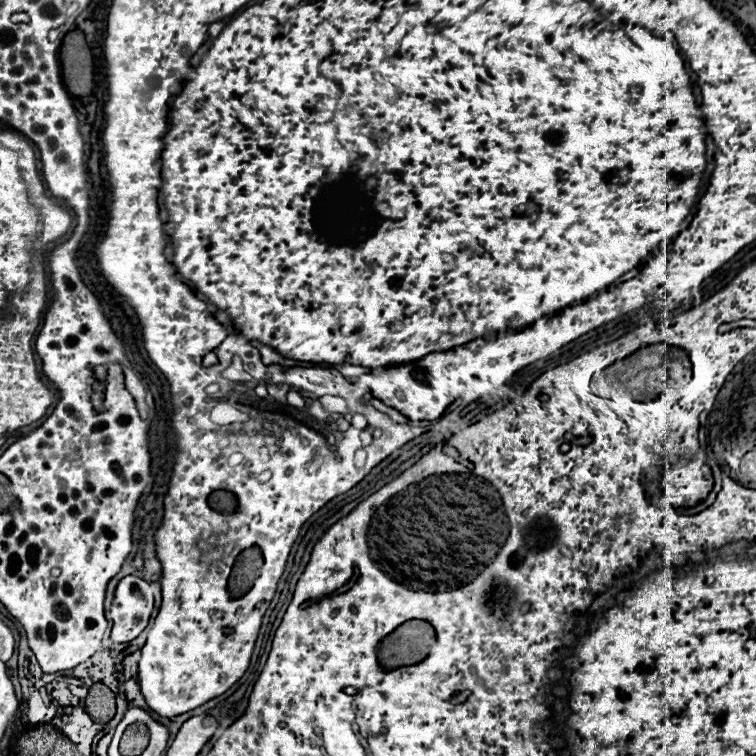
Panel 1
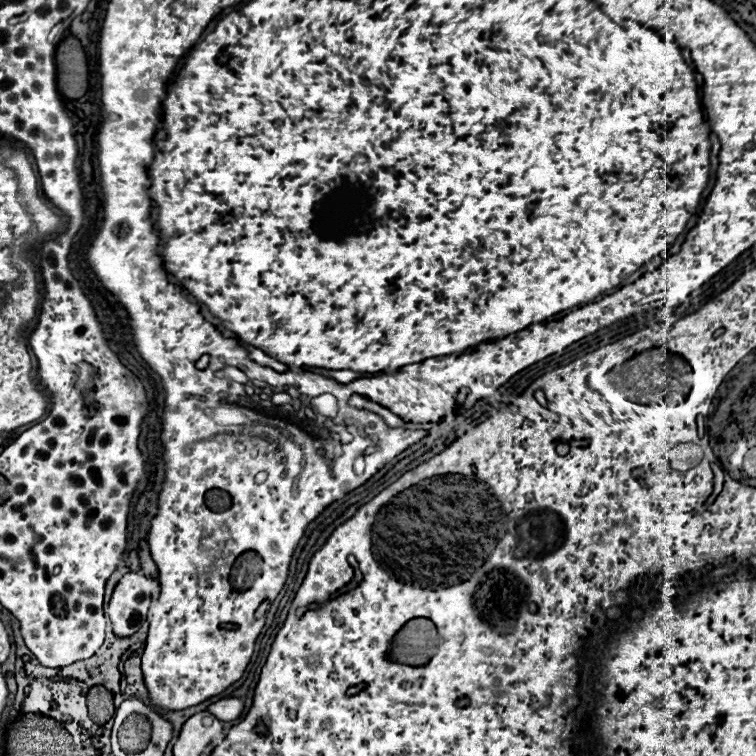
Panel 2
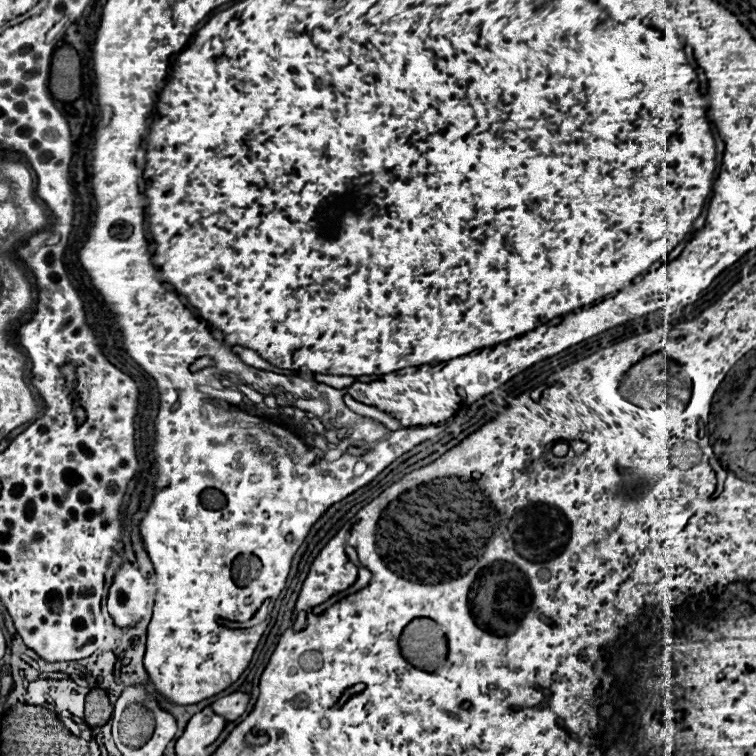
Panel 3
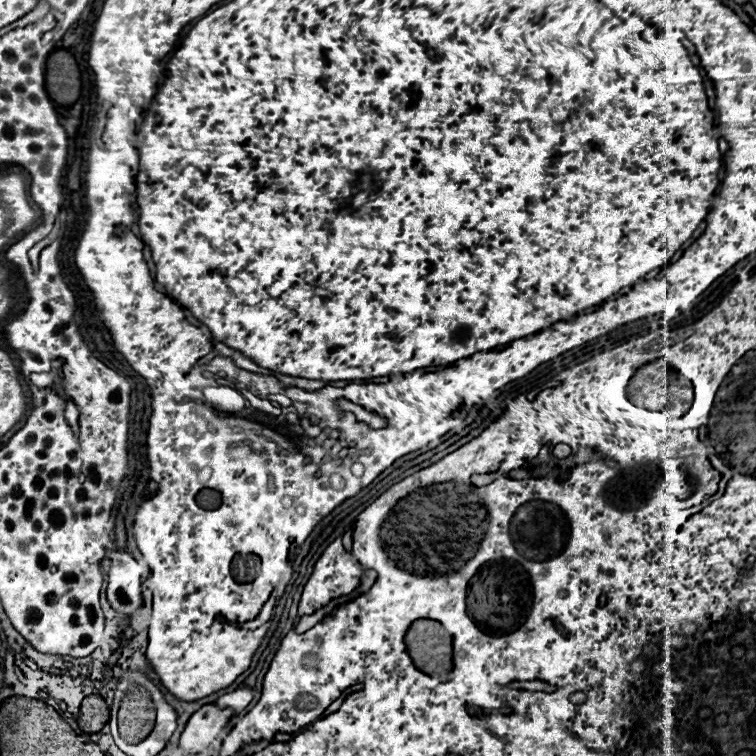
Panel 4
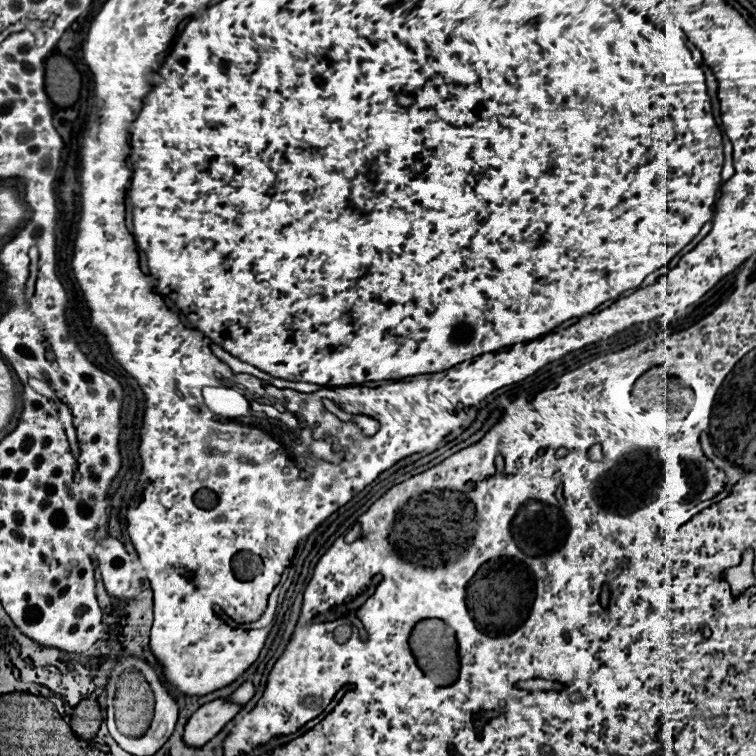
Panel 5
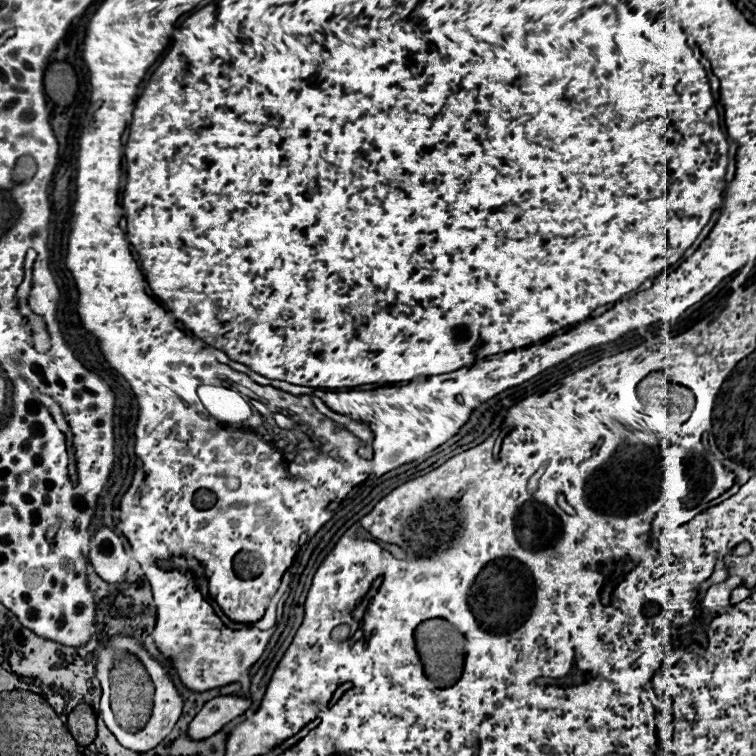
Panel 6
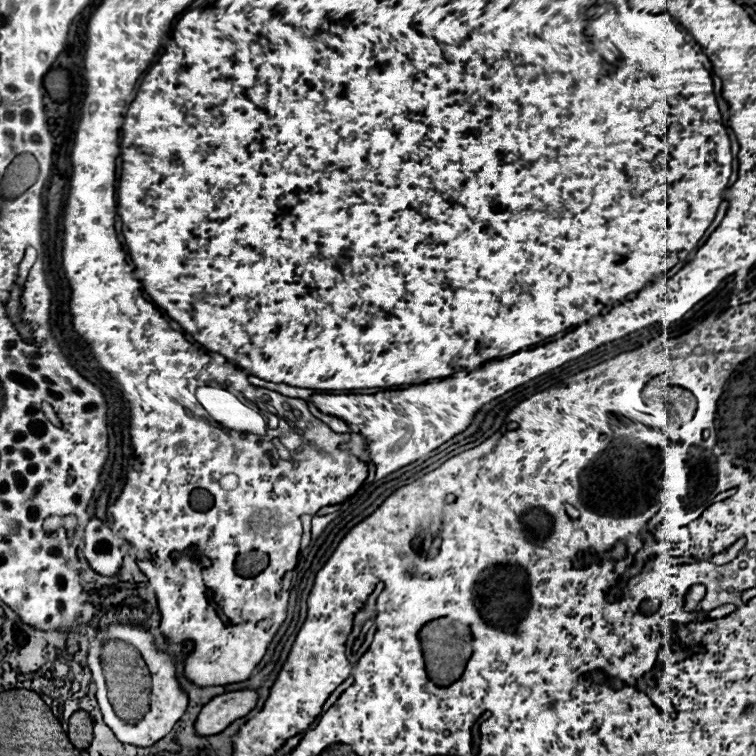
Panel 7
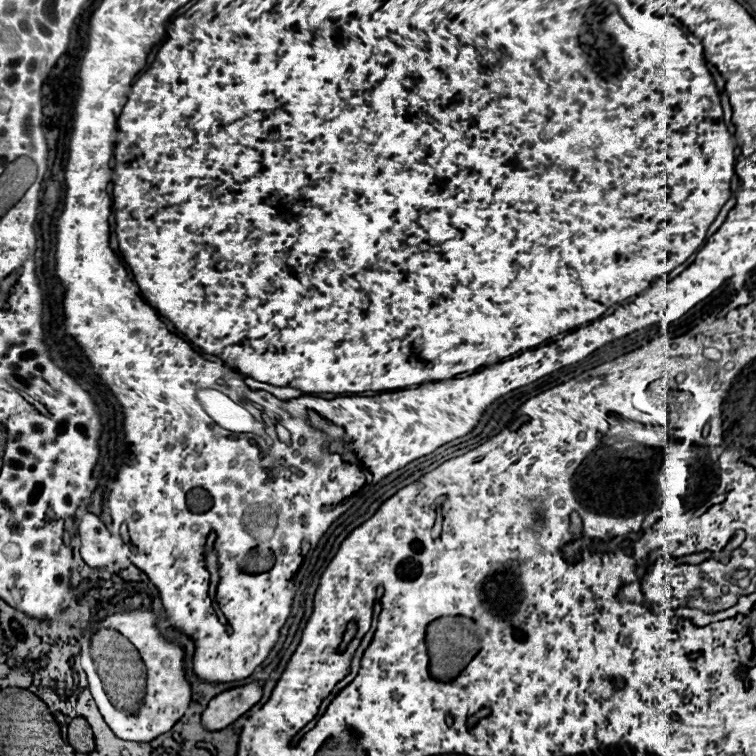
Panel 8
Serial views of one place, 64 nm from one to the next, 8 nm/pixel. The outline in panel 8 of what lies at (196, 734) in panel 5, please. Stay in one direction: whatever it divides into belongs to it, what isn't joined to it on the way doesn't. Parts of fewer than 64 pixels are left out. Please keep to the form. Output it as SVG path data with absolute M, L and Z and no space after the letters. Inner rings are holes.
M250 682L224 690L208 702L208 708L202 712L202 724L206 730L222 730L244 712L250 710L262 698L262 682Z

